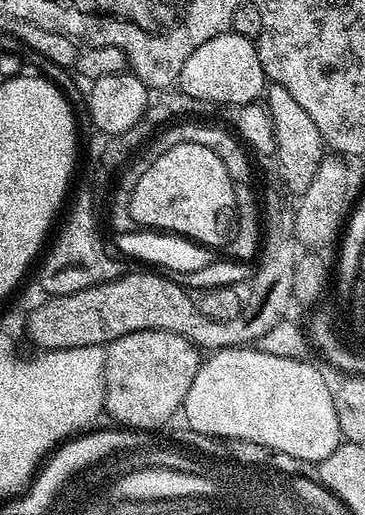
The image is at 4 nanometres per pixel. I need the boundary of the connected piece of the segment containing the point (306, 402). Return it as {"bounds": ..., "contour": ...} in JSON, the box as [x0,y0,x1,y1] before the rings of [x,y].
{"bounds":[182,346,342,462],"contour":[[[241,346],[238,348],[226,348],[220,351],[213,351],[201,363],[198,374],[190,386],[190,390],[184,399],[182,416],[185,416],[187,427],[200,431],[202,434],[229,436],[239,440],[248,440],[250,443],[261,444],[264,447],[272,448],[276,452],[284,455],[294,455],[296,458],[311,460],[313,462],[324,462],[334,450],[340,447],[342,437],[338,426],[338,417],[335,414],[335,402],[333,400],[333,389],[324,381],[324,376],[315,368],[314,365],[308,364],[304,360],[291,360],[290,358],[278,358],[274,354],[266,354],[255,346]]]}

